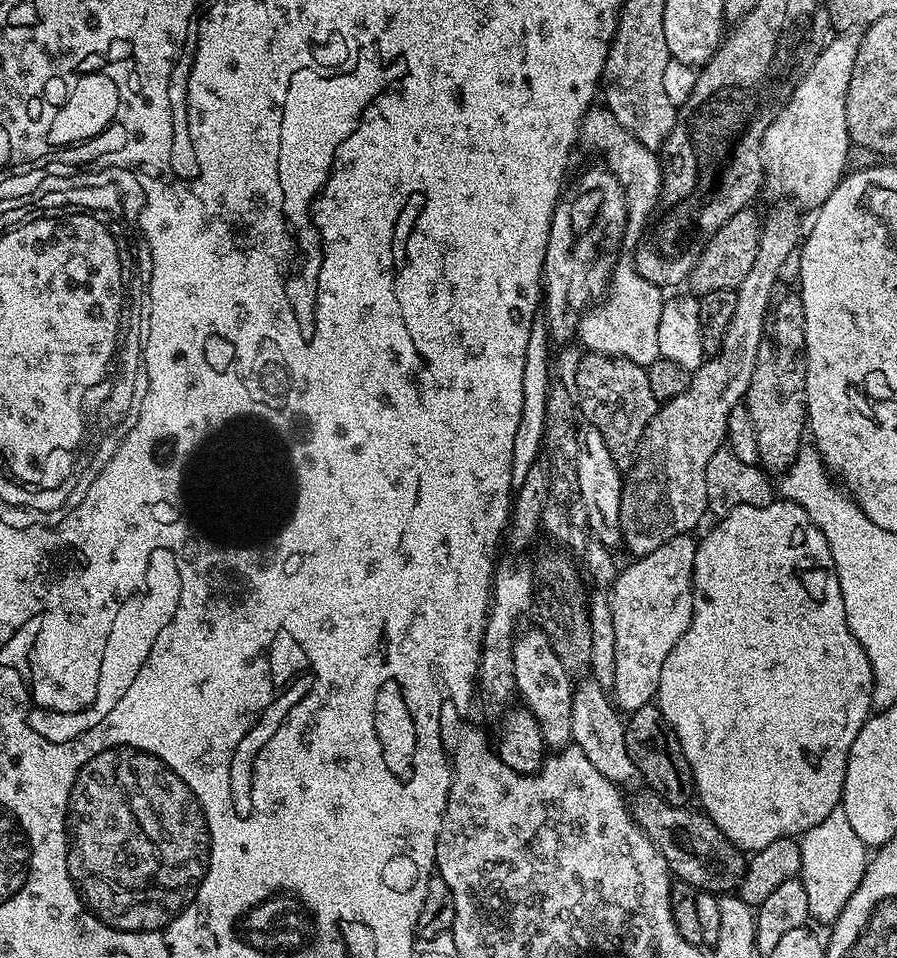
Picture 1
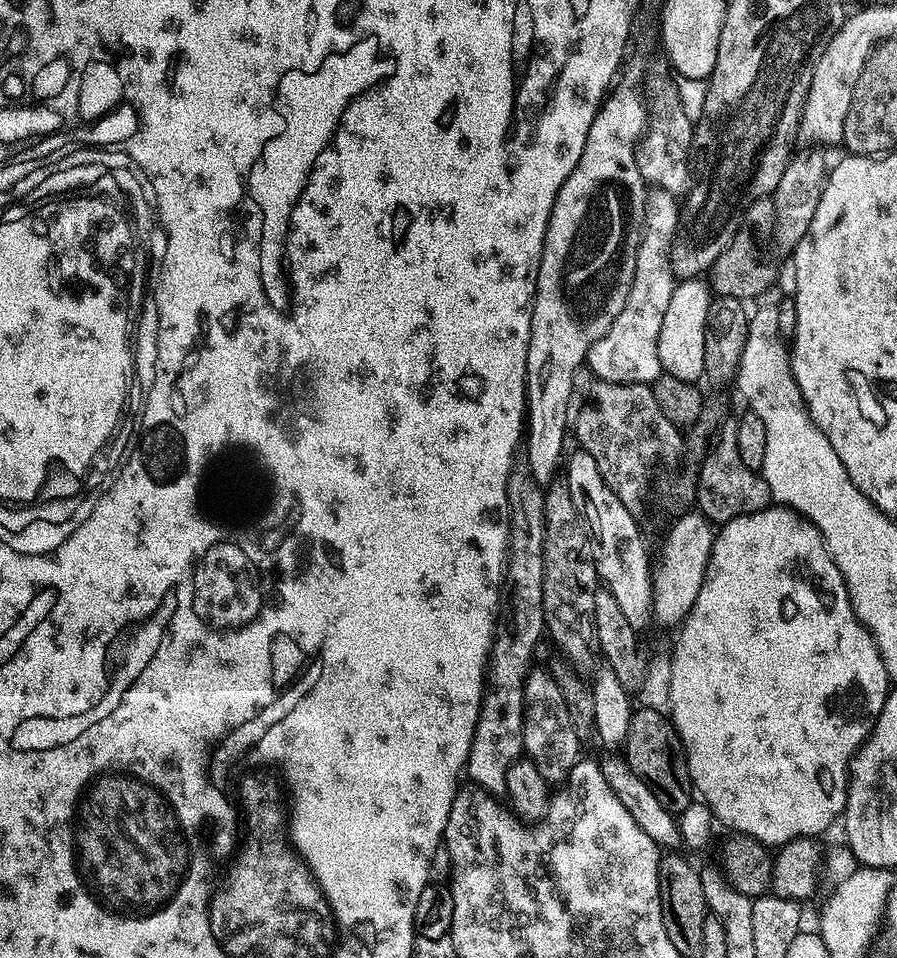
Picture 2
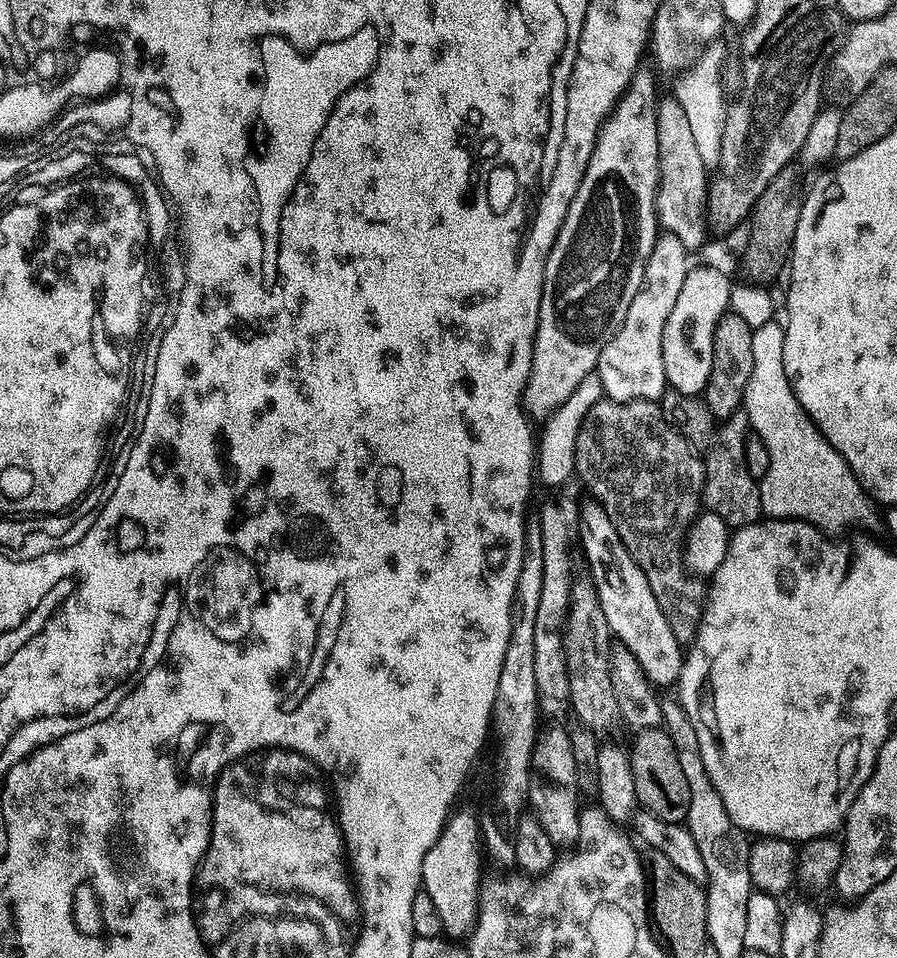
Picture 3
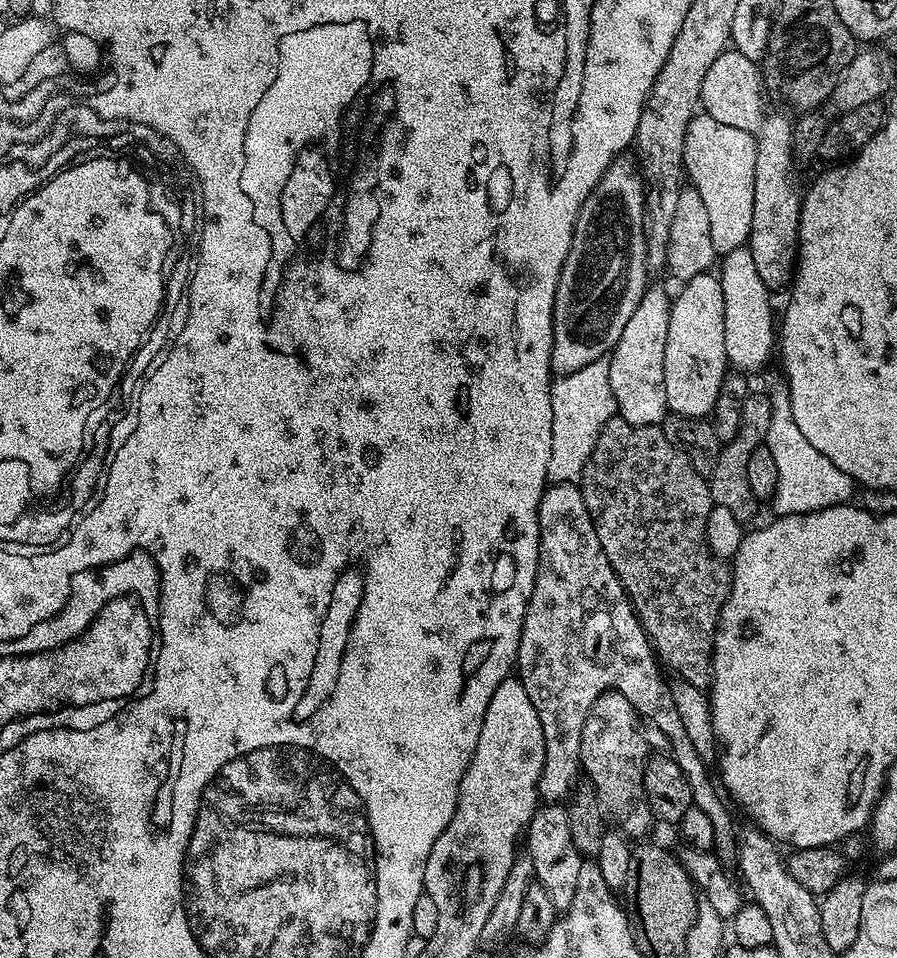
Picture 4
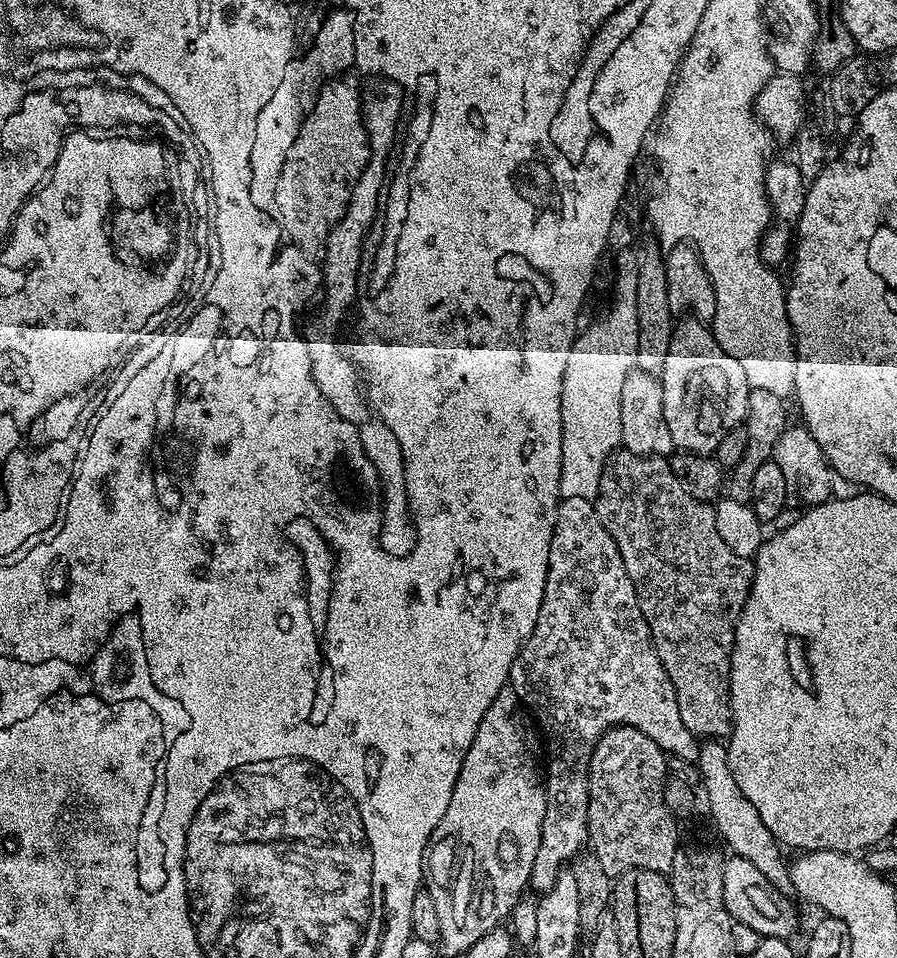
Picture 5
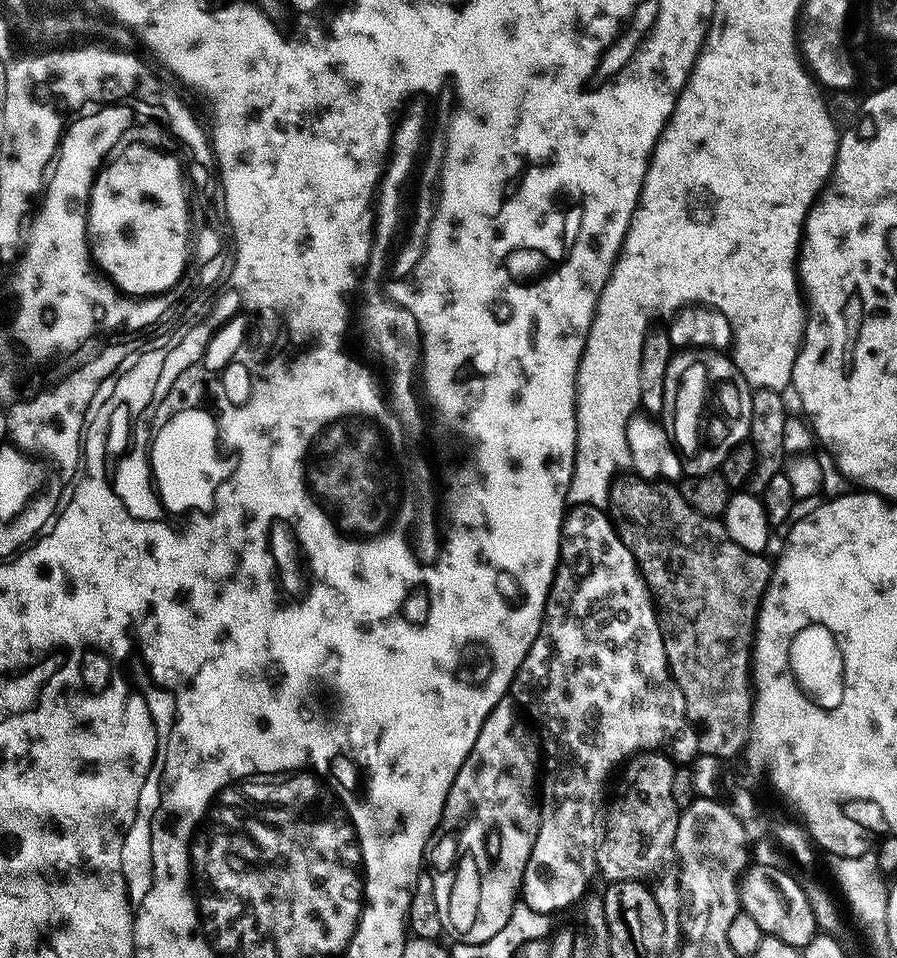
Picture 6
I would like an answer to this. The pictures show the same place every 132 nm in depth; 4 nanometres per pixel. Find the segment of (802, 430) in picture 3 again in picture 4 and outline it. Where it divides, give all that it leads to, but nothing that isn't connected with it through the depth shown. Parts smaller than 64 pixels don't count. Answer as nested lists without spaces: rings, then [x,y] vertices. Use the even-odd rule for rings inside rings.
[[[787,383],[772,384],[766,389],[770,404],[770,426],[766,430],[764,444],[774,454],[774,463],[778,465],[778,490],[770,501],[770,507],[776,516],[793,516],[795,512],[817,512],[830,506],[849,503],[853,499],[854,481],[826,454],[818,454],[810,442],[798,430],[798,422],[792,417],[792,407],[788,397]]]

